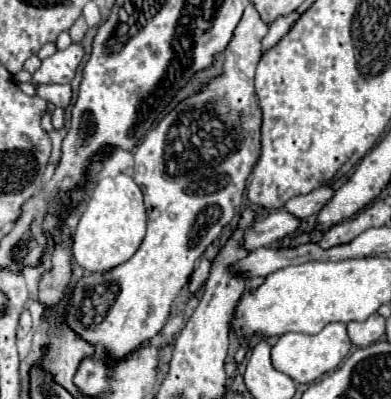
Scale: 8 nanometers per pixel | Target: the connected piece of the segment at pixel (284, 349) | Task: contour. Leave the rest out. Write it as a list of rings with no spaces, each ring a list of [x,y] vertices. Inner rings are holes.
[[[329,323],[321,333],[317,335],[303,335],[303,333],[285,333],[279,337],[279,341],[273,345],[273,365],[287,373],[297,383],[311,383],[319,379],[323,373],[333,371],[341,359],[349,353],[351,341],[347,335],[347,327],[343,323]]]

